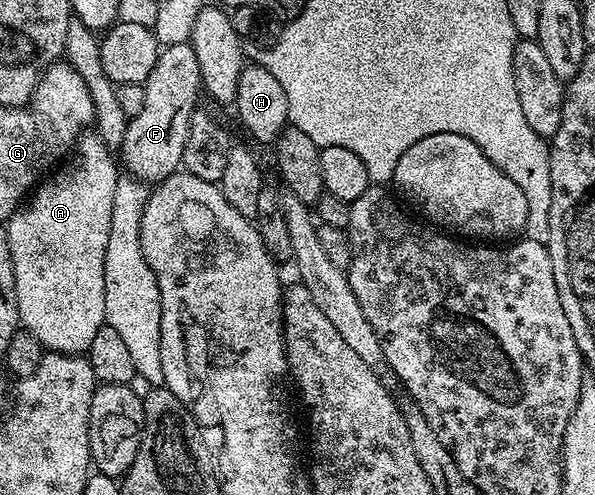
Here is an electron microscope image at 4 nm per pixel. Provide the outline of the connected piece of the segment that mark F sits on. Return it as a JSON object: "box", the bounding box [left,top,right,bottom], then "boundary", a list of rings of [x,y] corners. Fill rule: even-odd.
{"box":[118,42,203,185],"boundary":[[[191,42],[161,46],[158,61],[154,69],[150,69],[148,80],[143,83],[146,89],[146,101],[138,117],[128,120],[126,133],[118,148],[119,162],[131,178],[139,179],[148,185],[155,185],[181,170],[182,149],[186,149],[186,133],[190,133],[190,117],[198,109],[199,103],[196,102],[199,101],[200,95],[202,96],[203,81],[198,65],[198,53],[194,53]]]}

